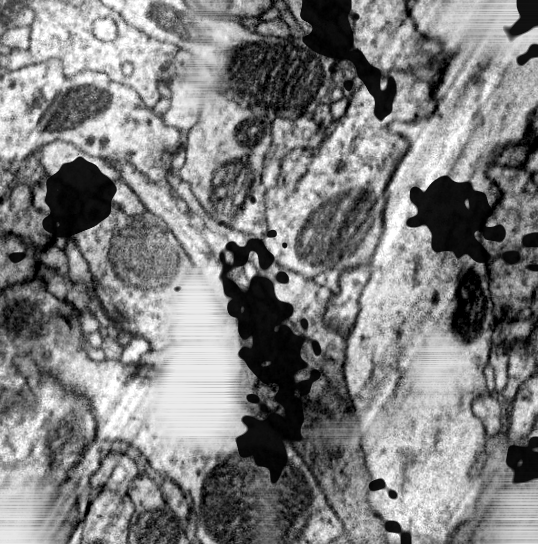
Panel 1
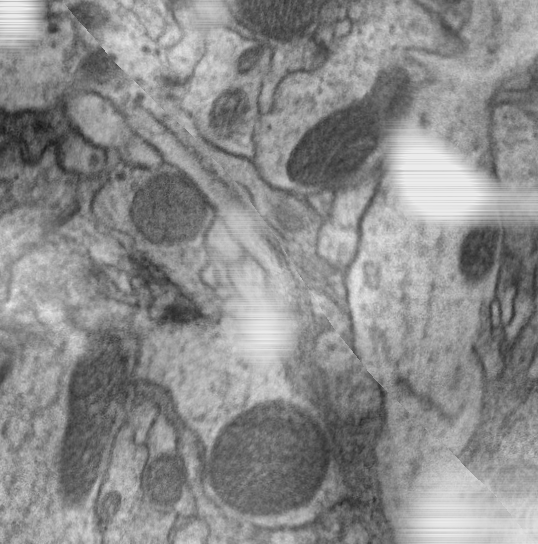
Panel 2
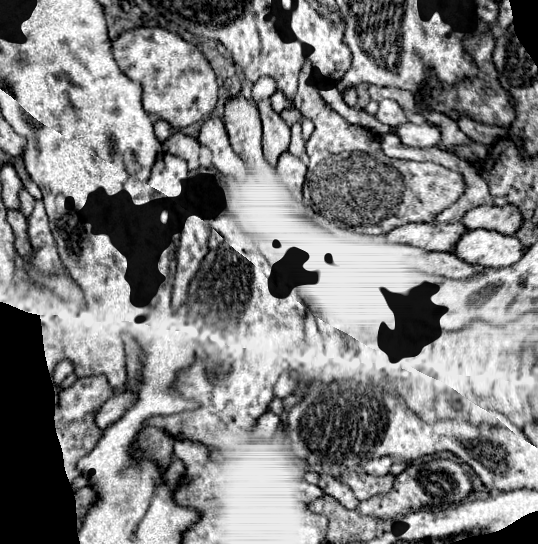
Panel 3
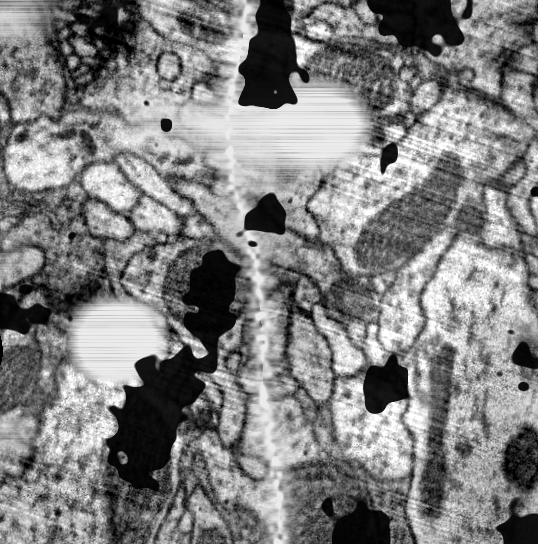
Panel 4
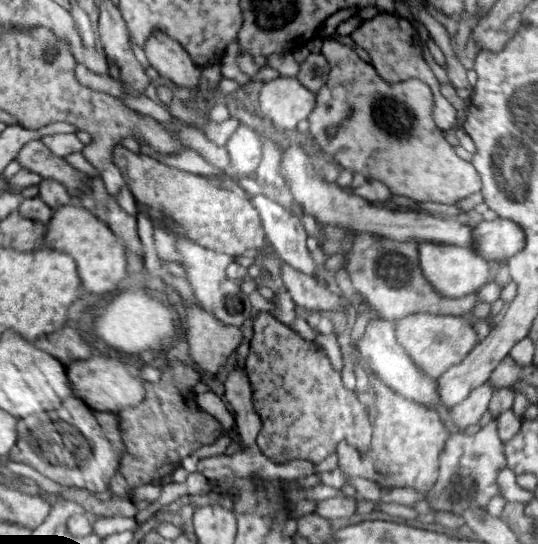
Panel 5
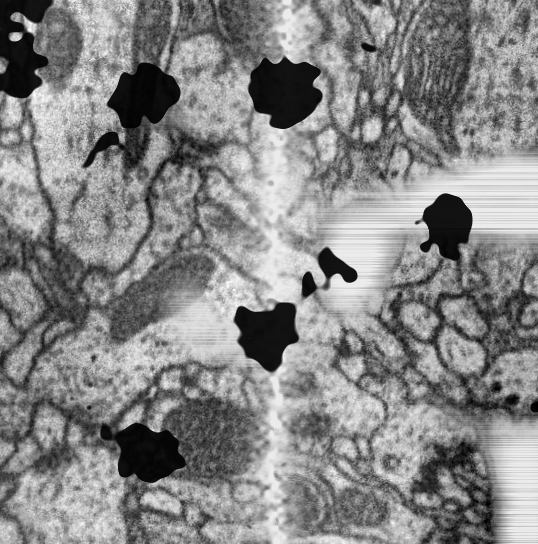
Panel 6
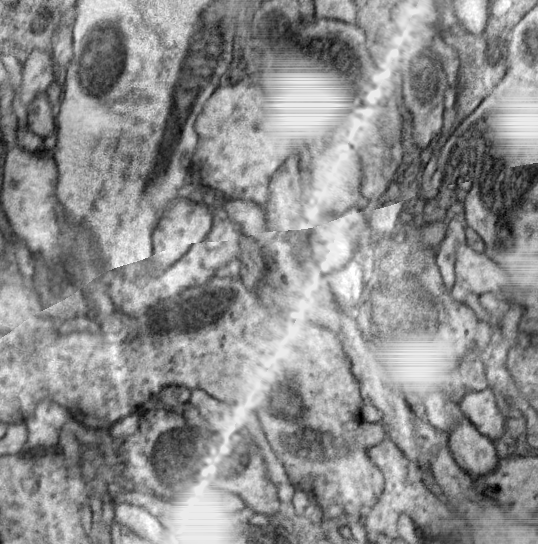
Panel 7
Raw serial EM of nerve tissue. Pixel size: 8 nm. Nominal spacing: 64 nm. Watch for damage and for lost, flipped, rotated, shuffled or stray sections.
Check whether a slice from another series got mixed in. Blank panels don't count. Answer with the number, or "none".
5

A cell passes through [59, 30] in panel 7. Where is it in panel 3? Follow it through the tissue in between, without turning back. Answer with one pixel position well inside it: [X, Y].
[4, 136]

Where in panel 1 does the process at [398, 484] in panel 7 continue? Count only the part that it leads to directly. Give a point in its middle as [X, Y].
[64, 31]

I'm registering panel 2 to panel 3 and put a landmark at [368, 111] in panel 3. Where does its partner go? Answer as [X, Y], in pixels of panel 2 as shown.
[141, 280]

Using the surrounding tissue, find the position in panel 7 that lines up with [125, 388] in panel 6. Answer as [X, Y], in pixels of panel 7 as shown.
[127, 398]

